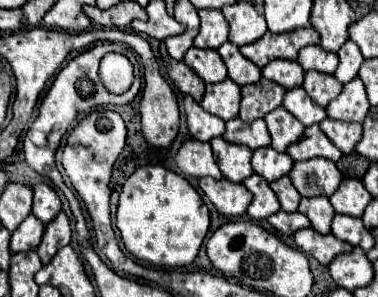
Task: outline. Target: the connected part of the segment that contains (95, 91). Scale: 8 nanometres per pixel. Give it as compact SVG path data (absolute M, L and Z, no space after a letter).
M97 43L95 47L83 51L83 53L77 55L75 59L71 59L71 61L59 71L57 79L55 79L53 85L49 87L49 91L47 91L47 95L45 95L41 107L39 107L37 119L33 121L33 125L29 127L29 131L27 131L25 137L23 137L25 161L27 161L37 173L47 175L47 177L51 179L51 183L53 183L59 191L63 191L63 195L67 197L67 201L69 201L69 205L71 205L71 211L73 211L73 215L75 215L75 221L77 221L77 225L75 225L77 235L89 235L89 233L87 233L85 217L83 217L83 211L81 211L81 207L79 207L77 197L75 197L73 191L63 183L63 177L61 177L61 173L59 173L57 167L55 167L55 151L57 151L57 147L59 147L59 141L61 141L61 137L67 133L69 125L75 121L75 117L77 117L81 111L91 111L93 107L105 107L105 105L127 105L127 103L131 103L131 101L135 99L135 95L139 93L139 81L135 81L133 87L131 87L127 93L123 93L123 95L109 93L109 91L103 87L103 83L101 83L97 71L99 71L99 61L101 61L101 57L103 57L105 53L109 53L109 51L127 53L127 47L123 47L121 43Z

